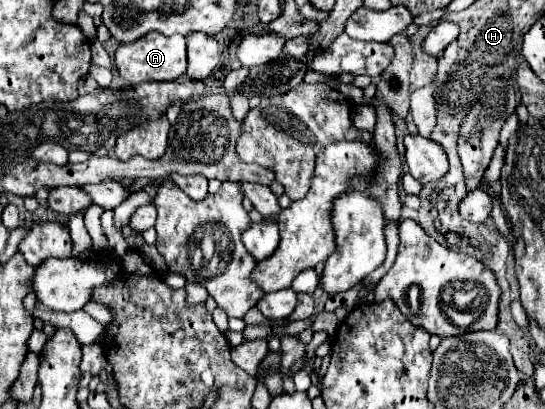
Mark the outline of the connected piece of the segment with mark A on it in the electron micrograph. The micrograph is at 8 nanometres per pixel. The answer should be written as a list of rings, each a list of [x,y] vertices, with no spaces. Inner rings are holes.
[[[149,32],[145,38],[137,42],[123,44],[115,52],[115,66],[119,76],[127,84],[141,84],[141,82],[167,82],[179,78],[187,68],[187,54],[185,54],[185,38],[181,34],[163,36],[157,32]]]

